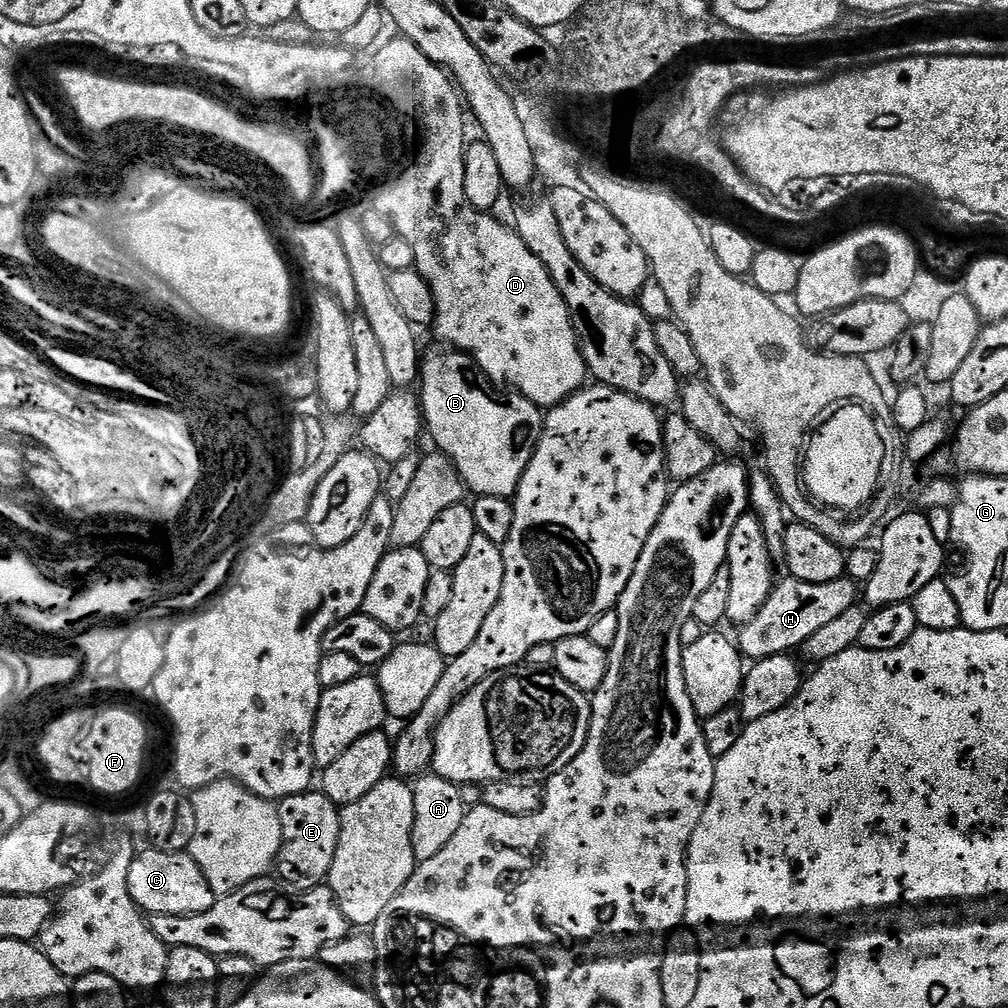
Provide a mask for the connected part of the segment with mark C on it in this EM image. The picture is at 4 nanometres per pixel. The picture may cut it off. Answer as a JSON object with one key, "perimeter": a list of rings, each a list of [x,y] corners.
{"perimeter":[[[147,851],[133,859],[128,879],[128,889],[141,912],[152,916],[193,916],[210,910],[210,906],[216,904],[218,897],[210,890],[210,882],[206,882],[198,862],[194,862],[187,852]]]}

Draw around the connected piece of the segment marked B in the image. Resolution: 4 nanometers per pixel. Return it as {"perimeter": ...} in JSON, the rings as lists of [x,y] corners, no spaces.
{"perimeter":[[[435,347],[423,353],[418,377],[418,399],[424,413],[427,435],[432,435],[436,443],[433,445],[452,459],[464,480],[465,489],[473,497],[515,497],[522,482],[522,474],[526,474],[526,466],[530,466],[530,458],[540,441],[545,413],[521,392],[501,390],[493,384],[491,378],[472,361],[471,356],[464,355],[456,348]]]}

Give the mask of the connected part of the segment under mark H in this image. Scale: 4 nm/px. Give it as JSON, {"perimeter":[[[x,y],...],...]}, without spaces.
{"perimeter":[[[784,578],[773,587],[766,606],[750,622],[739,629],[738,647],[749,661],[755,662],[774,655],[791,653],[791,648],[799,649],[812,634],[822,626],[841,617],[850,607],[858,604],[858,585],[856,581],[841,578],[834,582],[802,582]]]}

